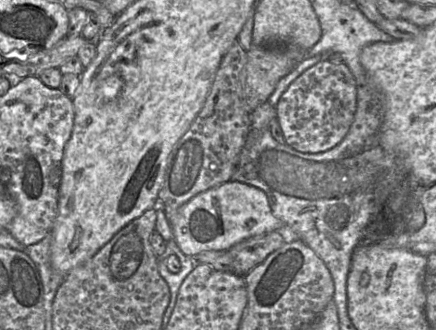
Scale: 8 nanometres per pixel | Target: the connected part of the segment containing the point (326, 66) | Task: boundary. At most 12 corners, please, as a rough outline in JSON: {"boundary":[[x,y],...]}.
{"boundary":[[322,60],[275,106],[284,143],[337,145],[353,123],[355,78]]}

